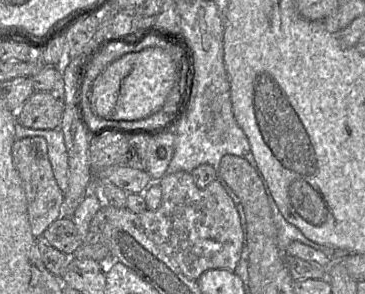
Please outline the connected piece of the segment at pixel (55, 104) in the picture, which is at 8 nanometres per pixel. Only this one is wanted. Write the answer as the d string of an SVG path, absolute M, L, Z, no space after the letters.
M35 91L16 113L16 121L31 129L53 130L61 123L64 101L56 93Z

